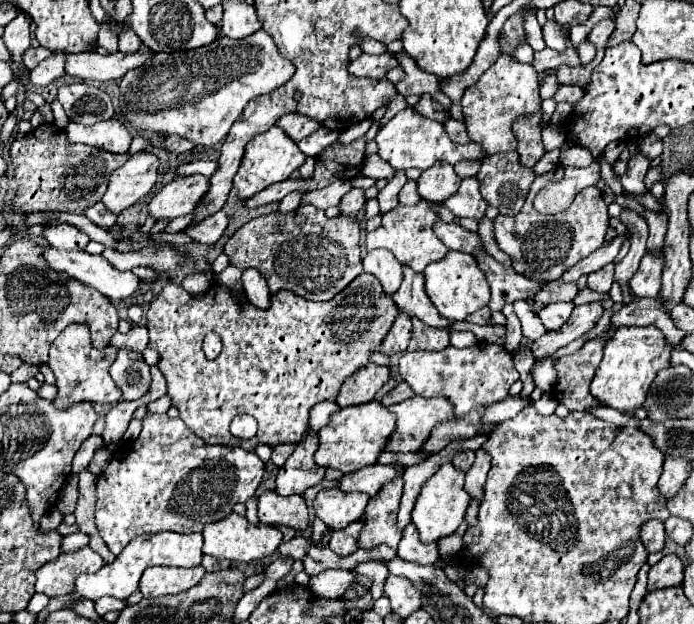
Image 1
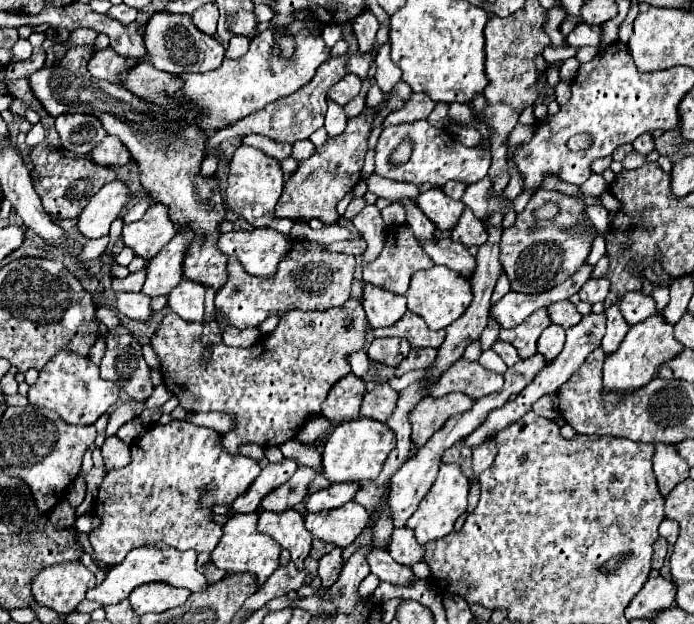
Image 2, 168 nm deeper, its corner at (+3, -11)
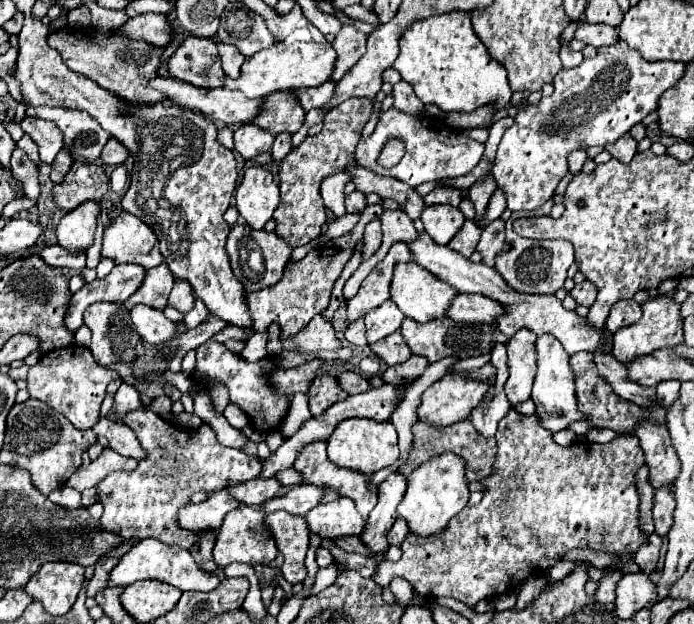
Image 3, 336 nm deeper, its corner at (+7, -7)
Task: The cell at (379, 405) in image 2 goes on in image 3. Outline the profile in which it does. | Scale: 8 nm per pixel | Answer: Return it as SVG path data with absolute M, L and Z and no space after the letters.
M351 371L337 375L337 381L339 381L339 387L341 387L345 393L349 393L349 395L363 393L363 391L371 389L371 385L367 383L365 377L361 377L359 373L351 373Z

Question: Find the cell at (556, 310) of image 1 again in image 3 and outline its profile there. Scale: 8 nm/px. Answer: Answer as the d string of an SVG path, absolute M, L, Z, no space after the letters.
M541 335L537 339L537 375L533 381L533 393L531 399L535 403L535 415L539 417L541 427L547 427L547 431L557 433L563 429L569 429L575 421L585 421L587 415L583 415L577 409L577 397L575 397L575 375L569 363L567 351L563 351L561 343L553 335Z

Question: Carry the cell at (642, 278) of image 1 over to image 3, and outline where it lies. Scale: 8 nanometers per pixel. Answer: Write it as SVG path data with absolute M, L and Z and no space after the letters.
M619 301L615 303L615 307L611 307L611 313L605 321L605 329L609 329L611 333L615 333L621 327L627 327L631 323L635 323L635 319L639 319L641 311L639 305L635 301Z

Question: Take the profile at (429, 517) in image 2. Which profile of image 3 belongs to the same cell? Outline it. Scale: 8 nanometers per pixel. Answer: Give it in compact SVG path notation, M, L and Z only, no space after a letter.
M441 453L421 463L407 477L407 491L397 507L399 517L407 521L415 535L427 537L445 529L451 517L455 517L469 501L469 483L465 477L465 461L455 453Z

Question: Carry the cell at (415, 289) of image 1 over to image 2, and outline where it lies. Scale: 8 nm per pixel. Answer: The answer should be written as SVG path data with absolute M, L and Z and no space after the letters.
M407 309L405 315L397 323L393 323L391 327L383 327L383 329L373 331L373 337L389 337L389 335L409 339L409 343L413 347L435 347L435 349L439 349L443 339L445 339L446 332L444 329L431 331L419 315L415 315Z

